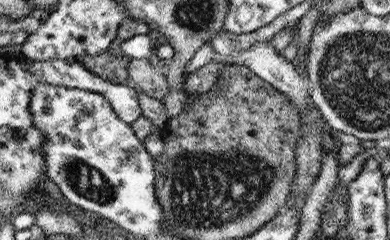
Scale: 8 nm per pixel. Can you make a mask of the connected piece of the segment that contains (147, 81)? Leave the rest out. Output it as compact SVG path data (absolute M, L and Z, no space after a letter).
M132 58L128 63L127 71L129 84L134 88L140 87L146 95L154 99L162 99L169 92L166 77L150 64L150 58Z

